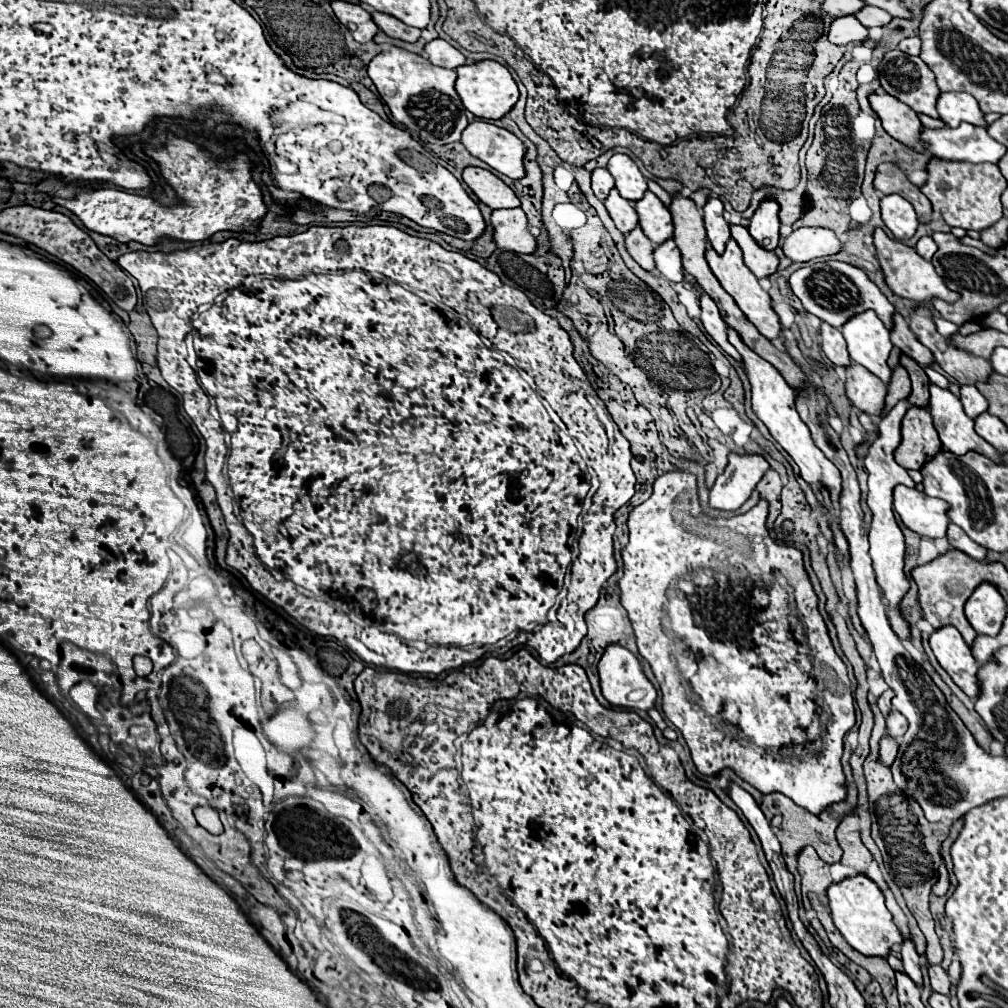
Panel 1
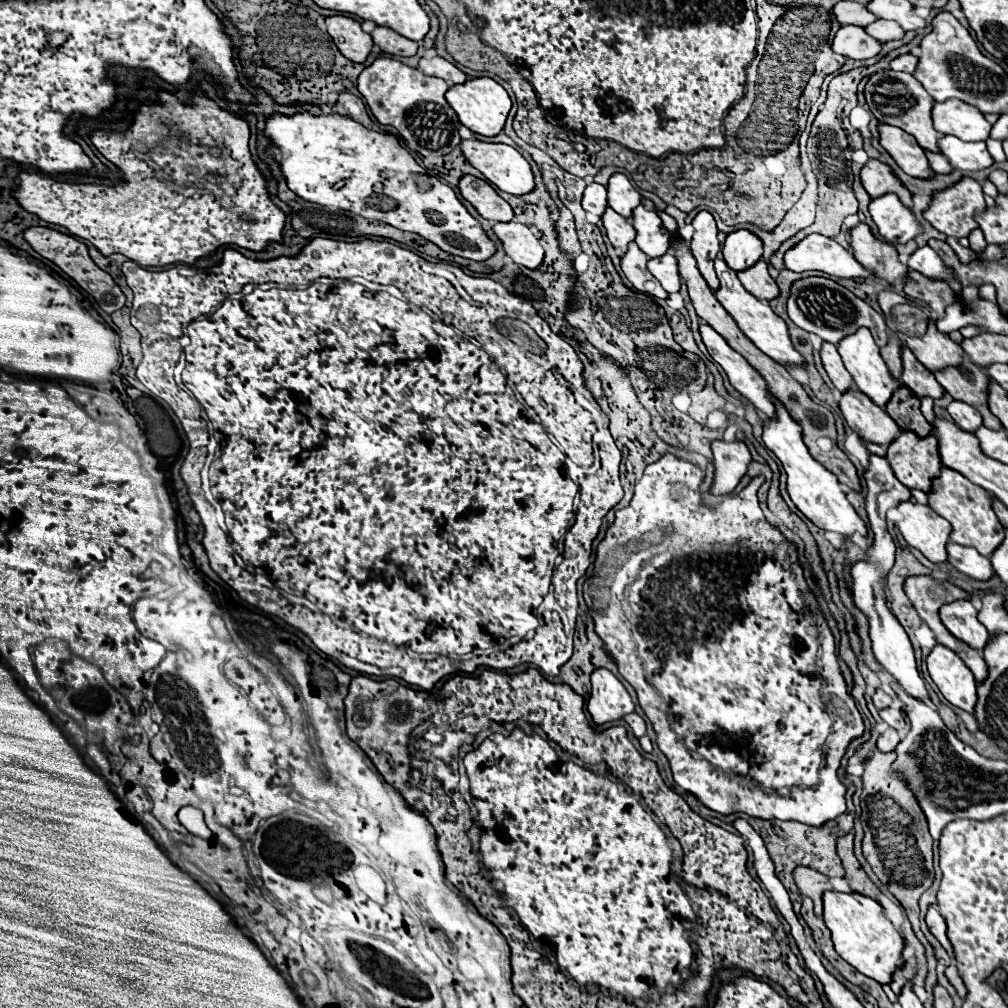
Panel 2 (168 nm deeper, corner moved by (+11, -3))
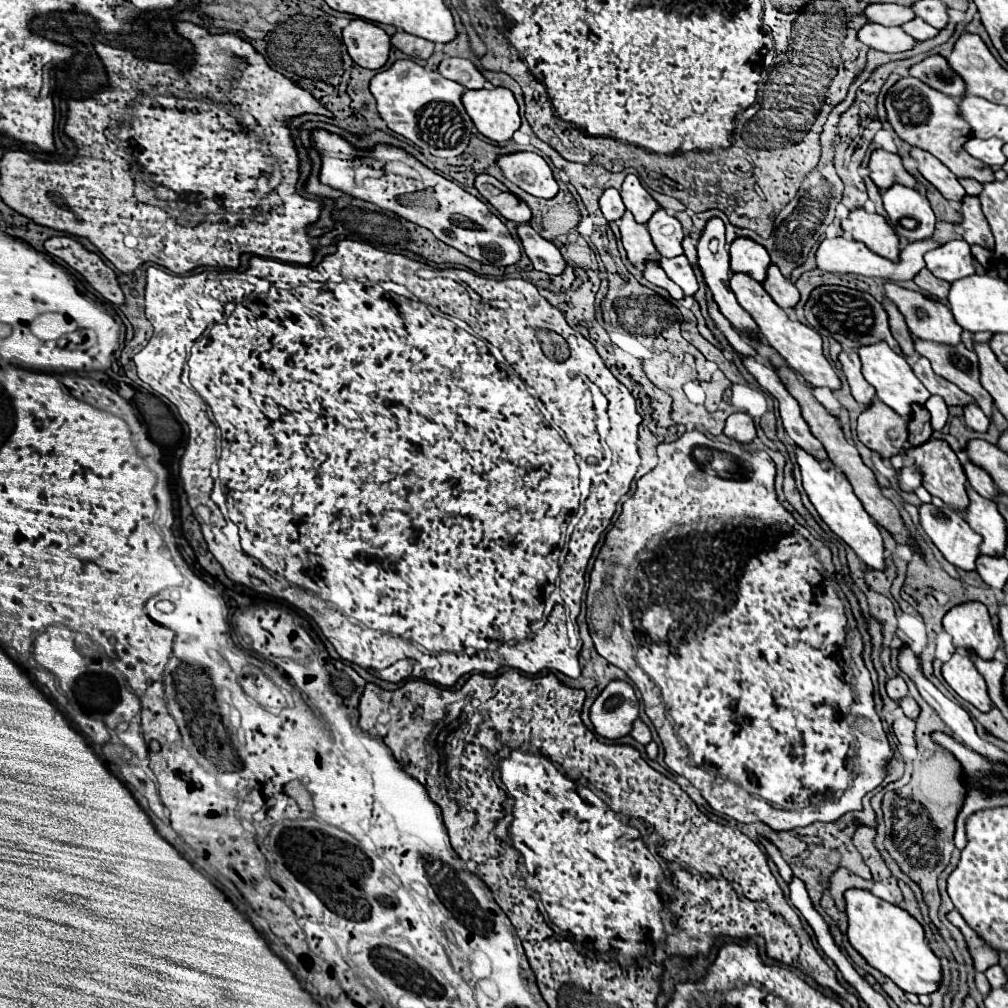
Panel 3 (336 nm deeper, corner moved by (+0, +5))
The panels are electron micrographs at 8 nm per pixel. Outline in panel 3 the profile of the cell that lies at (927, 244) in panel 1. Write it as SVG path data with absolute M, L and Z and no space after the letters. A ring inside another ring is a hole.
M949 241L925 255L927 269L945 281L957 281L975 273L967 241Z

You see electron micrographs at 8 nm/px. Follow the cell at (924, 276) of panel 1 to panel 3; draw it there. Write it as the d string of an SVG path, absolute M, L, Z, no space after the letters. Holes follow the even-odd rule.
M855 209L847 219L841 221L841 227L849 231L855 241L865 243L873 253L891 261L899 261L899 237L885 217L867 213L865 209Z

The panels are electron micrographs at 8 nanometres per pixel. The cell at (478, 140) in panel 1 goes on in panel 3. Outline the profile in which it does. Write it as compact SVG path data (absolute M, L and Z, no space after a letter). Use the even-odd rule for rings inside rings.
M517 151L509 155L499 155L497 165L511 183L515 183L517 187L535 197L549 199L555 197L559 191L551 167L537 153Z

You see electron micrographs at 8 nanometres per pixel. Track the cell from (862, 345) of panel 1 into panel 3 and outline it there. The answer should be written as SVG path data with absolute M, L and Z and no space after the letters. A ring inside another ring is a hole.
M877 341L875 345L863 345L857 349L857 353L859 353L859 359L863 363L863 377L875 387L877 397L885 405L895 409L899 415L909 417L911 415L911 403L923 405L929 399L927 389L923 387L923 383L917 381L913 369L905 361L905 357L899 357L885 341Z

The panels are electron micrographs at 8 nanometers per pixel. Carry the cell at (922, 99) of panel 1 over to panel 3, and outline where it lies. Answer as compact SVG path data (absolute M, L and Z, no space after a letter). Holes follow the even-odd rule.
M901 77L885 95L885 111L887 121L903 141L933 153L957 177L973 177L981 183L993 181L993 171L987 165L981 165L963 149L971 129L963 119L957 117L957 101L953 97L945 97L945 93L931 89L917 77Z

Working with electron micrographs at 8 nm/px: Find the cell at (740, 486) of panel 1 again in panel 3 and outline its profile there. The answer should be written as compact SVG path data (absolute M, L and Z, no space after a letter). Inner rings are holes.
M733 413L733 415L729 415L723 433L725 433L727 437L739 441L741 445L751 443L751 441L757 437L757 433L755 433L755 423L753 423L751 415L747 415L747 413Z

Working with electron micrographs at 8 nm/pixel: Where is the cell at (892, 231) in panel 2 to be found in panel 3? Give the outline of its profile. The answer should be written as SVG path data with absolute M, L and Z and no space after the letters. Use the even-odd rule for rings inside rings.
M893 185L887 191L883 191L883 205L897 235L907 237L909 241L919 241L933 235L935 213L929 207L927 197L923 197L919 191L903 185ZM903 217L915 219L917 227L915 229L903 227L901 225Z

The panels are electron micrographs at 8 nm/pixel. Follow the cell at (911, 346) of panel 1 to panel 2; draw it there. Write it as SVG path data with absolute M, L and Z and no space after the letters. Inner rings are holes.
M908 347L902 349L902 361L904 361L904 371L900 379L912 393L916 393L918 397L932 397L932 399L940 399L944 395L944 389L940 389L940 383L914 357L914 353Z

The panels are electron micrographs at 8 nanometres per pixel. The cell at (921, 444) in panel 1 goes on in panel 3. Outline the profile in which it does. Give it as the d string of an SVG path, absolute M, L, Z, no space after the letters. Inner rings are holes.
M931 439L919 447L909 447L905 449L905 455L909 459L915 461L915 467L923 473L923 487L935 495L935 497L941 497L943 501L947 501L955 511L963 511L967 505L969 505L969 497L967 497L967 491L965 491L965 473L963 473L963 465L959 461L959 457L955 455L955 451L949 447L947 441L943 439Z

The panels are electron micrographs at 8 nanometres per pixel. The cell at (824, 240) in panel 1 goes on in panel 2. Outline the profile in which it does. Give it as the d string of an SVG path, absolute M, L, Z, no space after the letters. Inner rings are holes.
M808 235L794 249L784 255L784 265L790 271L820 271L828 277L844 277L844 279L866 279L874 277L872 271L862 267L854 255L838 245L834 239L824 235Z

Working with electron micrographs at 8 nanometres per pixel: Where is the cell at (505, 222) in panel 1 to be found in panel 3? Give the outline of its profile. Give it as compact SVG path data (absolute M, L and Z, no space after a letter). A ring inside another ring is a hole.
M519 223L517 235L523 243L527 257L531 259L531 263L537 271L543 271L549 275L559 275L565 269L565 259L561 257L559 249L551 241L539 237L539 233L535 233L535 229L531 229L531 223Z

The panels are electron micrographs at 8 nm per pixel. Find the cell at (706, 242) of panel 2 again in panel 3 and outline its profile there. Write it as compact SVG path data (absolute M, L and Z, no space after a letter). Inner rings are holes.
M711 217L705 223L705 229L697 241L697 251L699 251L699 267L705 275L705 281L709 285L709 289L713 291L713 299L717 301L721 313L731 321L733 327L737 327L741 333L745 333L747 337L759 335L759 329L755 325L755 321L749 317L749 313L745 309L741 309L741 305L735 299L735 293L729 287L729 277L731 277L731 269L729 269L729 251L725 247L725 223L719 217Z

